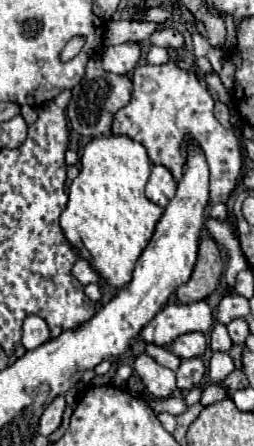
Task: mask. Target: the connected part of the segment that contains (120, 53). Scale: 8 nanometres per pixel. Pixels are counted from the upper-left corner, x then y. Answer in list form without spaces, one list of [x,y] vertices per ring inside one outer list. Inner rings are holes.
[[[122,43],[122,45],[112,45],[104,51],[102,55],[102,67],[110,73],[118,73],[118,75],[126,75],[130,73],[140,59],[140,43]]]

